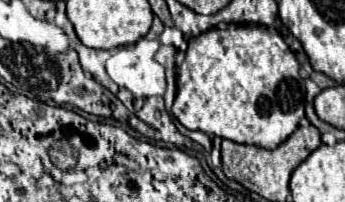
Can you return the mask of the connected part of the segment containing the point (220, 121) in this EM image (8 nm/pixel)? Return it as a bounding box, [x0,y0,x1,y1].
[172,24,306,150]

